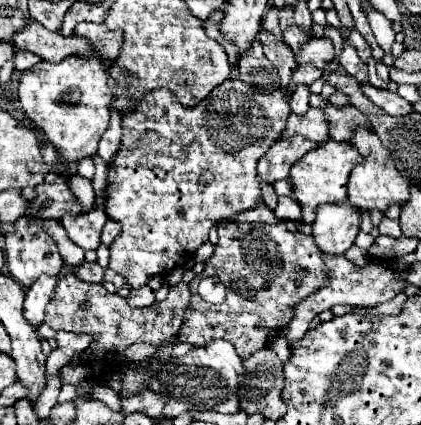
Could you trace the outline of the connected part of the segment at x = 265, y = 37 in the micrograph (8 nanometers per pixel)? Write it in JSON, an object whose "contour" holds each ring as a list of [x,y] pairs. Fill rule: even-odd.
{"contour":[[[261,32],[259,34],[259,42],[263,44],[263,50],[265,50],[265,56],[273,62],[273,66],[279,70],[279,76],[281,76],[281,86],[289,84],[291,82],[291,76],[297,68],[297,62],[295,58],[291,56],[293,52],[289,52],[287,44],[277,40],[273,34],[269,32]]]}

